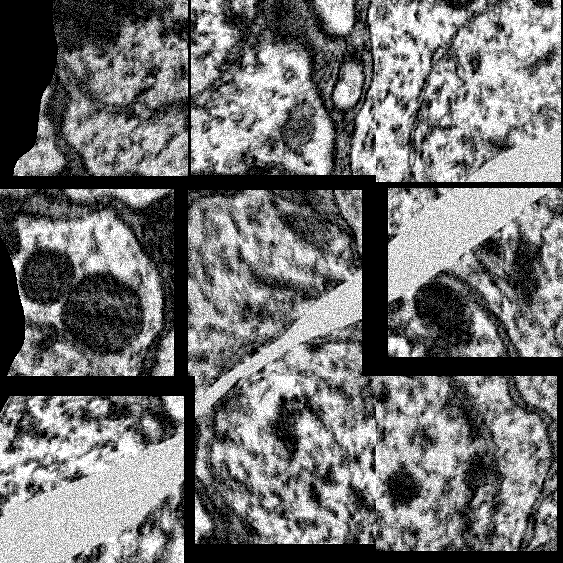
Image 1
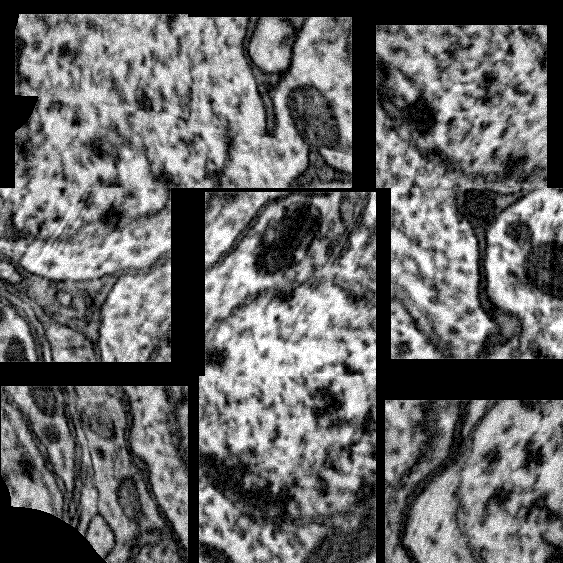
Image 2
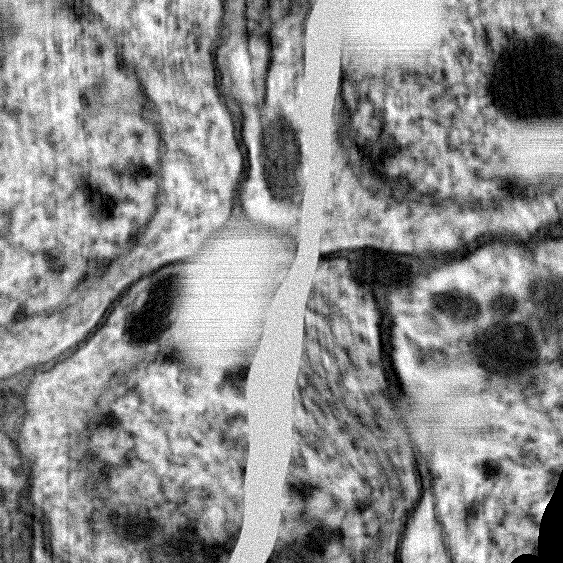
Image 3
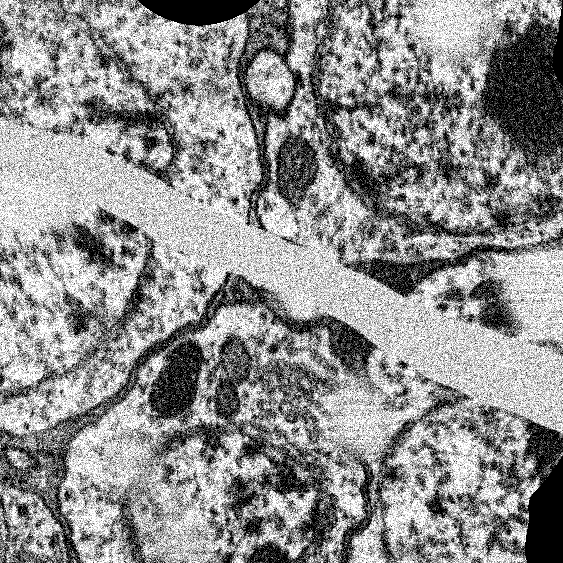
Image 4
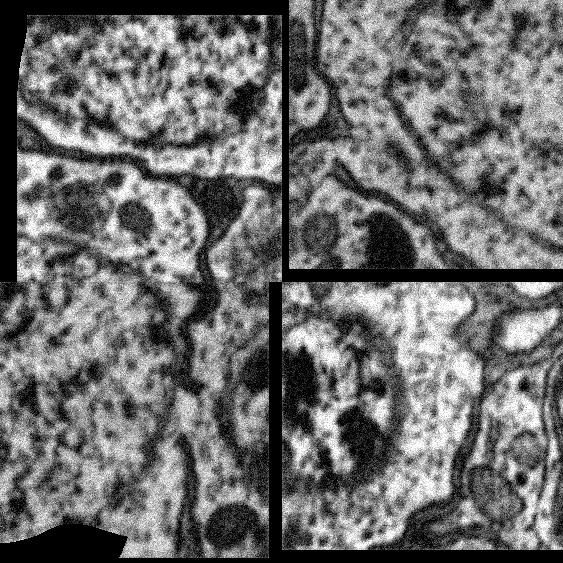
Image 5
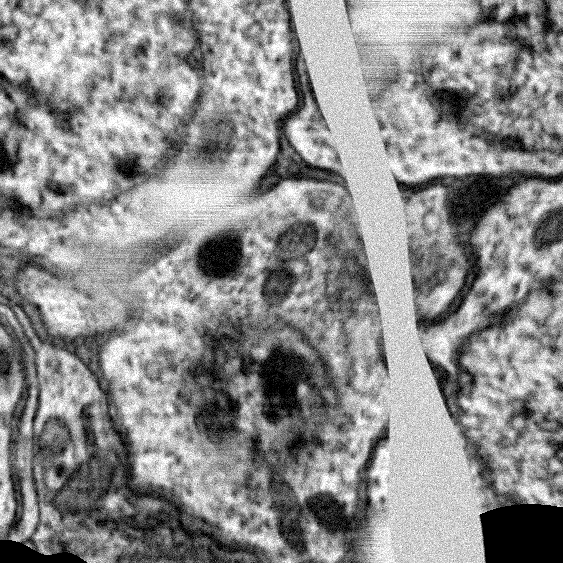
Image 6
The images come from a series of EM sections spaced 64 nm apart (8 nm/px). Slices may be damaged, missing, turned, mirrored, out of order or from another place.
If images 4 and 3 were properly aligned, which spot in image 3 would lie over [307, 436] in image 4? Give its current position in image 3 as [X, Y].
[327, 378]

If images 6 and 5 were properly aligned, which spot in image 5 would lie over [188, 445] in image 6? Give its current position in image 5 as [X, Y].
[393, 459]

